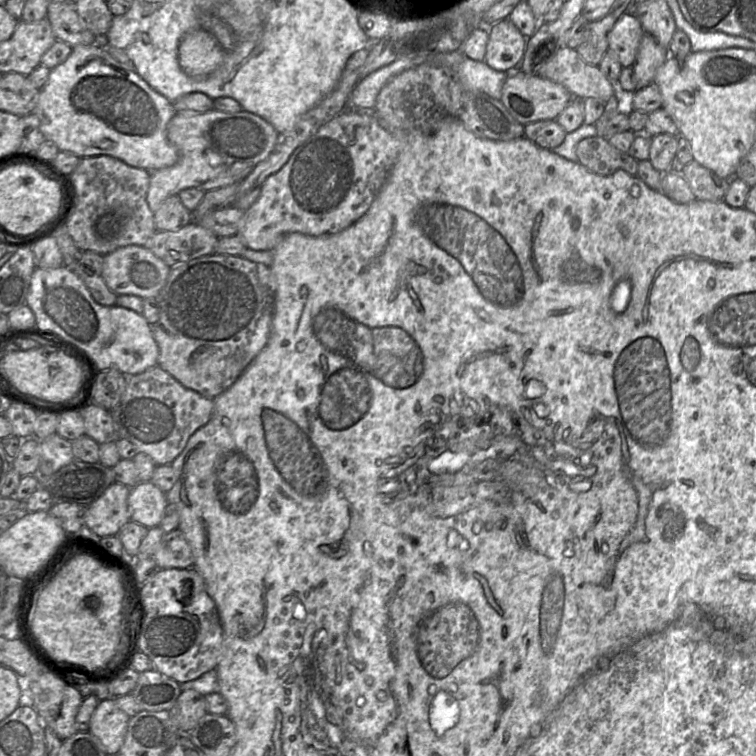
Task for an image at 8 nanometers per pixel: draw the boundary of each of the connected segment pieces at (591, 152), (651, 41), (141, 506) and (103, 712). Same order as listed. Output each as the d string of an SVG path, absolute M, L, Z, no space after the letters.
M604 137L584 138L575 151L578 162L593 173L607 176L623 170L633 176L637 174L638 161L612 146Z
M644 33L632 66L637 89L653 83L657 71L669 56L668 49L663 48L654 37Z
M149 481L130 488L128 504L131 520L150 529L160 525L168 500L166 493Z
M115 699L101 700L92 713L88 731L98 738L107 755L116 754L124 743L129 719L130 717L117 706Z

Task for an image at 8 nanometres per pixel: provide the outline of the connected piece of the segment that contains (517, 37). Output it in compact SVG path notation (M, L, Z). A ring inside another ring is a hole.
M508 19L488 28L488 42L484 61L494 70L515 72L523 59L527 38Z

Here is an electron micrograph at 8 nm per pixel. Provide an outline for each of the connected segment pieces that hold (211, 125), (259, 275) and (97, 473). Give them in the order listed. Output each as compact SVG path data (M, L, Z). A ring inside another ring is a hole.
M211 110L196 116L175 114L167 126L167 138L177 149L179 159L173 166L149 171L147 203L153 213L168 197L178 196L182 190L197 188L208 192L243 180L270 156L280 134L270 123L252 113Z
M213 253L171 267L166 284L157 296L160 318L151 325L159 349L158 365L184 387L215 399L235 383L267 344L274 299L271 267L243 256Z
M74 459L49 475L38 475L39 487L53 498L53 503L69 502L87 507L112 483L112 468Z

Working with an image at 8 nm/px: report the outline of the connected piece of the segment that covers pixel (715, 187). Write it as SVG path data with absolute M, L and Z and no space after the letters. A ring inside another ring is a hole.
M694 159L684 165L682 176L698 200L721 201L730 187L730 179L718 176Z

